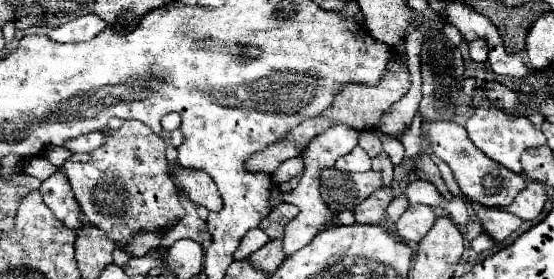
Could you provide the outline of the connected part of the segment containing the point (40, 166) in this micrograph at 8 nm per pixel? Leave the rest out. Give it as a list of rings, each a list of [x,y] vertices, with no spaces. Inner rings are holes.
[[[38,156],[38,158],[32,158],[30,162],[26,162],[24,164],[24,172],[26,174],[30,174],[30,176],[36,176],[36,178],[40,178],[40,180],[46,180],[52,172],[56,172],[58,168],[56,166],[52,166],[46,158],[42,158],[42,156]]]

